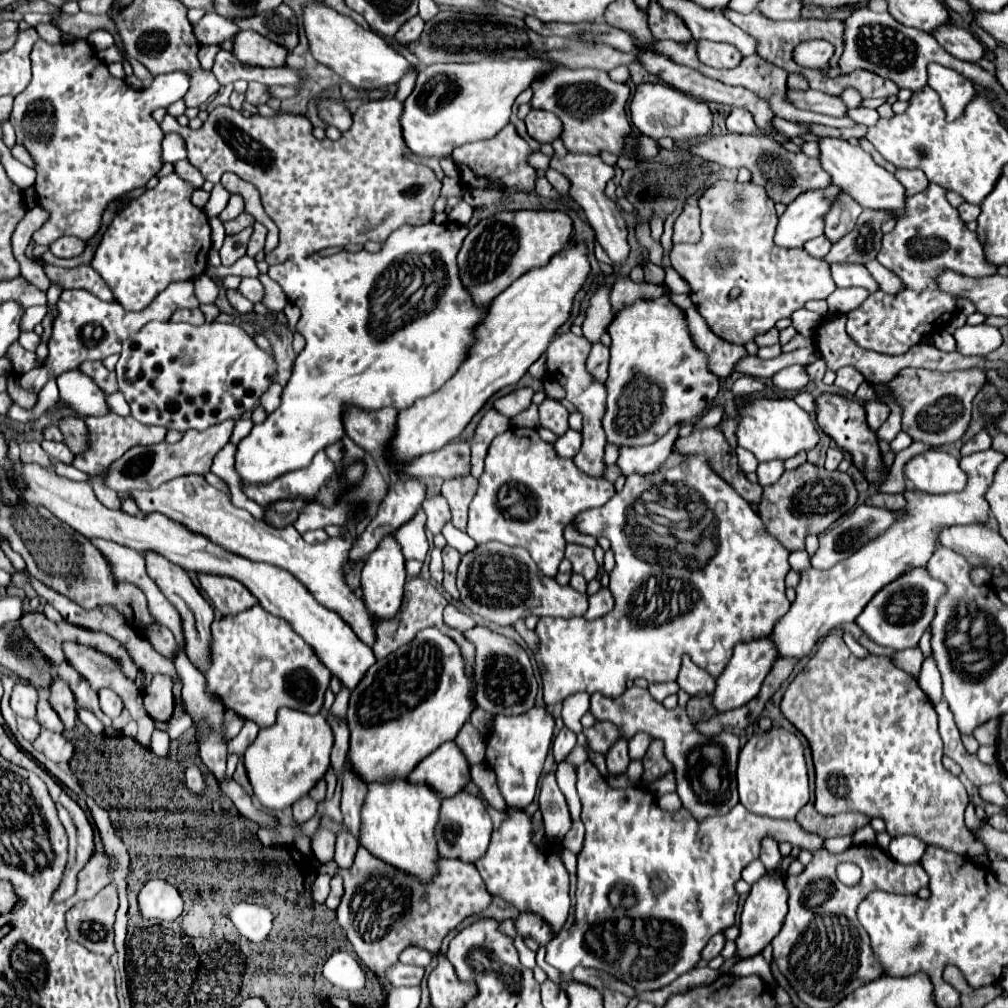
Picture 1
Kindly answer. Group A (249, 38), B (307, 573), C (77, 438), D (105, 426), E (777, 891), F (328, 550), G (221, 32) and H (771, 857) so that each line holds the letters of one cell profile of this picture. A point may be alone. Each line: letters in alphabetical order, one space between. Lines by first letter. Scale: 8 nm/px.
A
B F
C
D
E
G
H

